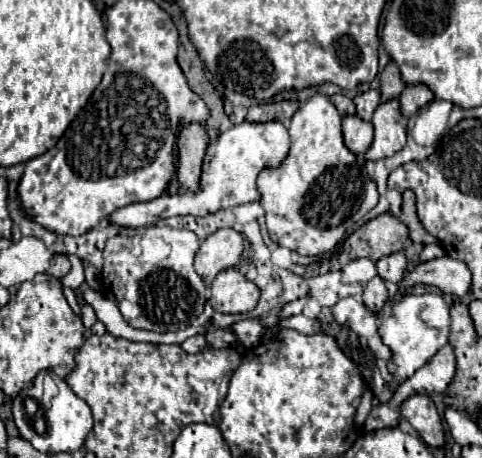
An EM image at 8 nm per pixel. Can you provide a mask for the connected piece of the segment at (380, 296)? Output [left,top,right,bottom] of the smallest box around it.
[363,275,387,311]

